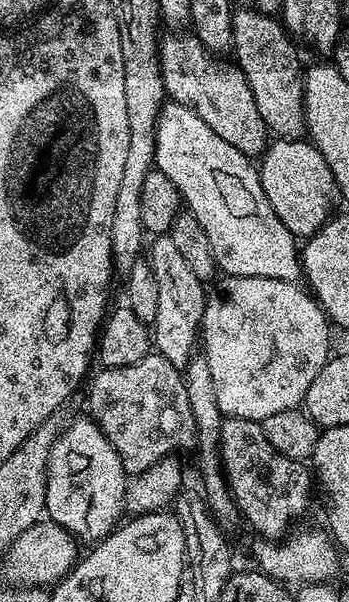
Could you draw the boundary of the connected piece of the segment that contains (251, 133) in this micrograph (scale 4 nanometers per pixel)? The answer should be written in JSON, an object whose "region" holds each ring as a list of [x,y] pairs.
{"region":[[[171,30],[159,41],[161,78],[165,82],[168,97],[174,103],[189,106],[189,110],[196,112],[201,118],[201,122],[205,122],[205,126],[209,126],[209,130],[213,130],[213,134],[225,138],[225,142],[229,142],[229,146],[241,150],[241,154],[245,154],[248,158],[262,157],[269,143],[269,129],[257,110],[257,102],[253,102],[253,90],[249,90],[249,82],[245,78],[245,74],[234,63],[226,64],[223,58],[211,53],[194,34],[182,36],[183,34],[182,31]]]}

